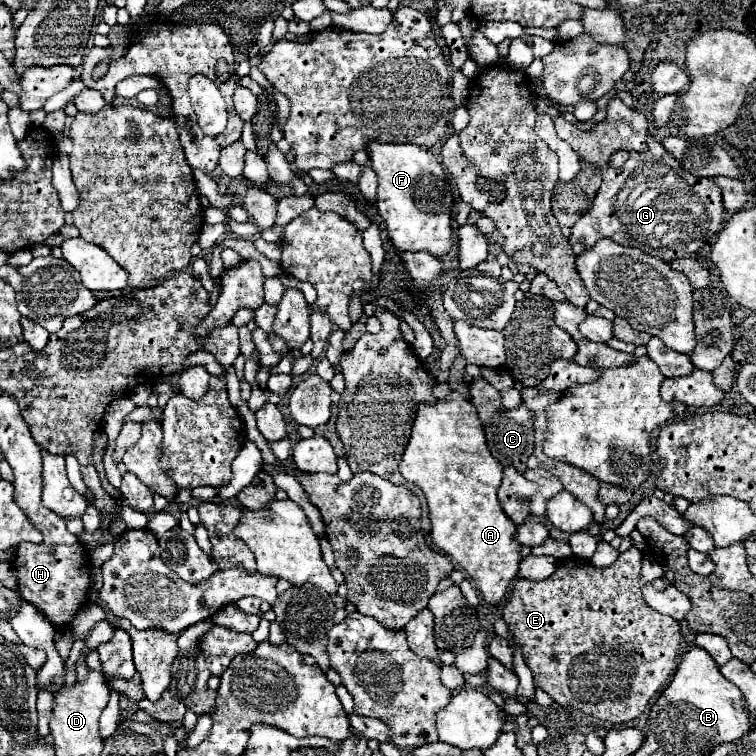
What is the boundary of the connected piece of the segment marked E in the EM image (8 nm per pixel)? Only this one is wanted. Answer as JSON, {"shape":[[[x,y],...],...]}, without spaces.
{"shape":[[[630,548],[620,554],[610,568],[592,568],[588,560],[570,556],[558,560],[554,574],[546,580],[514,580],[512,594],[502,608],[502,618],[508,624],[512,642],[522,648],[522,656],[534,674],[534,684],[548,692],[554,702],[574,706],[612,724],[628,724],[640,716],[650,698],[662,692],[672,680],[678,668],[680,626],[670,616],[662,616],[648,608],[642,600],[640,564],[642,552]]]}

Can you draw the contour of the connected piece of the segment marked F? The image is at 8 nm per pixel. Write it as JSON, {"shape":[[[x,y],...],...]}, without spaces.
{"shape":[[[372,140],[368,146],[370,166],[378,176],[376,206],[386,222],[388,236],[398,250],[426,250],[442,256],[454,244],[452,240],[452,192],[448,192],[444,170],[438,158],[416,144],[388,144]]]}

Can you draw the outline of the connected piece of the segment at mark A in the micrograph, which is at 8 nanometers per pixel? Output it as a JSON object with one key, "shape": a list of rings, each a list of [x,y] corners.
{"shape":[[[452,392],[444,400],[436,400],[436,404],[420,404],[416,410],[416,418],[412,424],[410,440],[404,450],[402,462],[400,462],[400,474],[422,488],[428,510],[430,510],[430,522],[432,522],[432,542],[450,556],[454,564],[460,566],[478,586],[484,600],[488,604],[498,604],[512,580],[518,574],[518,562],[520,562],[520,544],[514,540],[516,524],[508,520],[508,516],[502,512],[500,502],[496,498],[496,490],[502,480],[504,466],[490,454],[484,428],[478,420],[476,408],[466,400],[462,394]]]}

